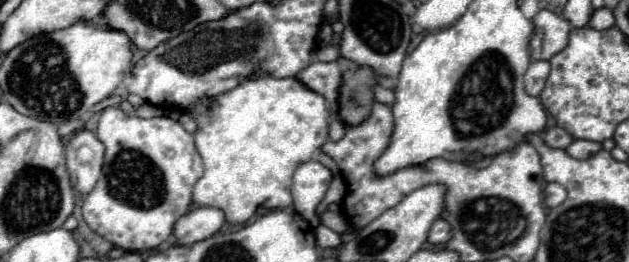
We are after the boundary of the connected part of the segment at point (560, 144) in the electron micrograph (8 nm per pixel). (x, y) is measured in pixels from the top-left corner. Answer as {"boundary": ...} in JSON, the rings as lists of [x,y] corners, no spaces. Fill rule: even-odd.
{"boundary":[[[560,127],[546,129],[546,131],[542,133],[542,139],[544,139],[544,143],[546,143],[548,147],[552,147],[552,149],[566,149],[566,147],[574,141],[572,135],[566,133],[566,131],[560,129]]]}

